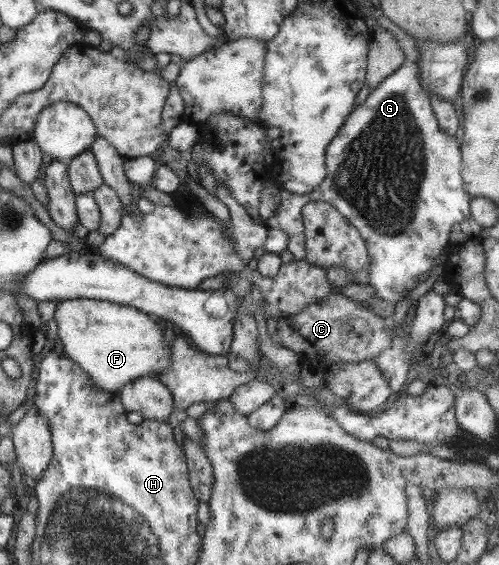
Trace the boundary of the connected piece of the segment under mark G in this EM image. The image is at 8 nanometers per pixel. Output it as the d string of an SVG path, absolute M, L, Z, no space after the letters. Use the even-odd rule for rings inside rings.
M404 61L391 75L382 79L361 104L355 105L342 123L337 136L325 148L325 179L311 193L305 195L280 190L277 193L279 205L265 223L266 227L279 228L288 233L286 249L295 260L301 260L305 241L302 207L311 201L328 203L359 232L370 261L368 285L374 289L374 295L379 301L392 304L407 299L410 291L416 287L419 275L428 273L432 269L434 258L450 248L447 239L451 225L470 217L471 197L463 187L462 163L457 142L455 137L440 131L430 104L429 92L421 85L419 72L415 63ZM365 179L367 185L373 183L373 193L369 191L367 197Z

